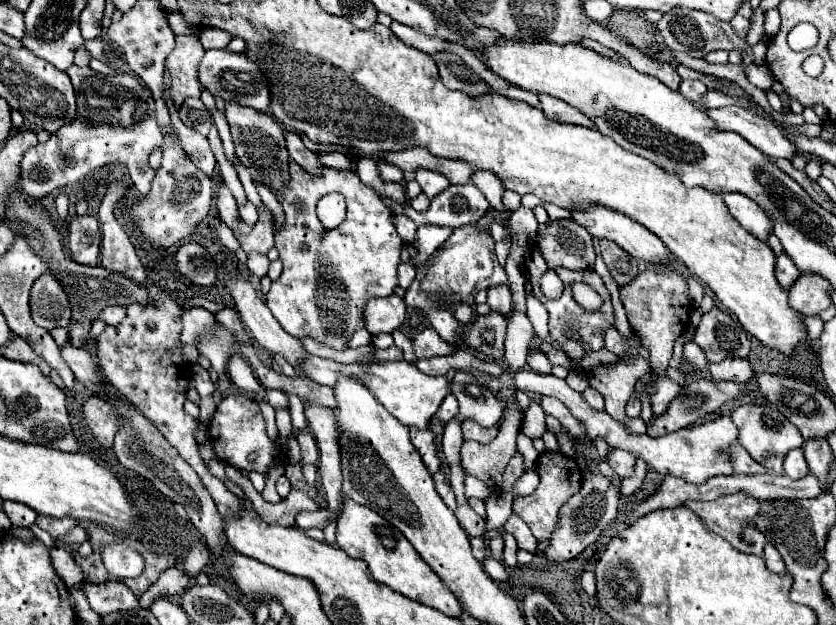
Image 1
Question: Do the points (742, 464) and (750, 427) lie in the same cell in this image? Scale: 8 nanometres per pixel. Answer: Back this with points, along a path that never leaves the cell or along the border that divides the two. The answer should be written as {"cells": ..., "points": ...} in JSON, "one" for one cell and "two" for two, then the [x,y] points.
{"cells":"two","points":[[737,441],[758,464],[767,468],[767,471]]}

